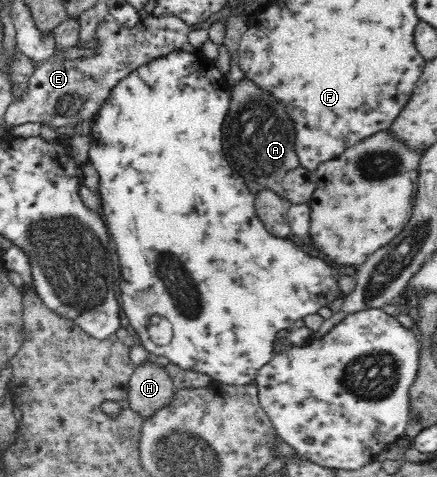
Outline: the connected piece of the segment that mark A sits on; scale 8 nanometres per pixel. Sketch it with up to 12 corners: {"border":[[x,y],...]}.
{"border":[[251,78],[229,86],[223,153],[285,199],[294,119]]}

